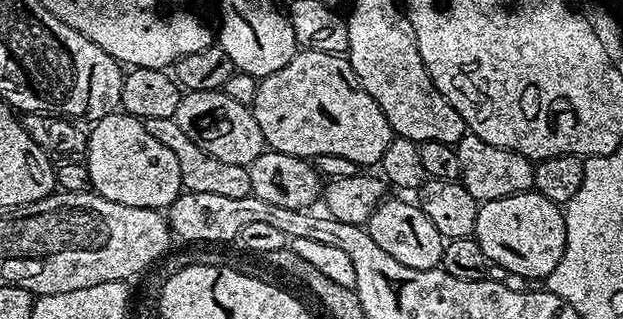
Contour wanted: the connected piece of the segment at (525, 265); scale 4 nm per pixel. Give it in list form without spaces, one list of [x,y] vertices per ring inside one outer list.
[[[535,191],[485,201],[478,211],[474,236],[493,266],[501,265],[516,277],[546,279],[558,267],[566,247],[564,209]]]

